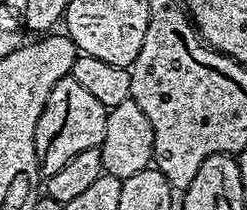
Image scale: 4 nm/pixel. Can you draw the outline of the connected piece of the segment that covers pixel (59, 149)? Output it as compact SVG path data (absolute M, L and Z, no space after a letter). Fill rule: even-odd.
M71 76L54 84L54 92L50 92L50 100L46 100L46 108L36 129L36 159L45 179L54 176L54 172L58 172L58 168L63 168L69 160L74 160L78 152L86 152L86 148L100 147L102 136L106 136L108 111L109 107L102 105Z

